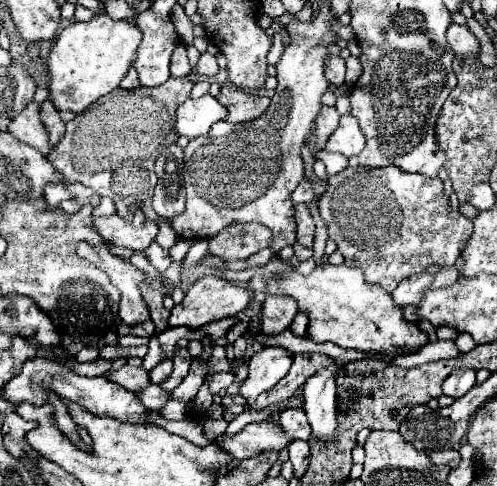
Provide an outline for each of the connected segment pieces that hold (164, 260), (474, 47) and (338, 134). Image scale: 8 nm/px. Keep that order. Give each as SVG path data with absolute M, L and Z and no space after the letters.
M152 243L152 245L144 251L144 257L146 257L158 271L166 271L166 269L170 267L170 263L172 263L170 253L168 253L164 247L160 247L158 243Z
M452 23L452 25L448 27L448 31L446 31L446 39L448 39L452 51L454 51L456 55L462 55L462 57L474 57L474 55L478 53L478 49L480 49L478 39L476 39L474 33L470 33L468 27L464 27L464 25Z
M342 115L338 129L330 135L324 149L326 151L338 151L346 157L352 157L364 149L364 133L358 125L358 121L352 115Z

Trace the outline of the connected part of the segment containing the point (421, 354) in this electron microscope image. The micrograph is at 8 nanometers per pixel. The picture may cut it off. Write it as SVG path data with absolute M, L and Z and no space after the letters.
M436 341L436 343L426 343L422 349L418 349L416 353L408 353L408 355L398 355L394 359L388 361L388 365L392 367L420 367L424 363L432 363L432 361L440 361L440 359L452 359L458 357L460 349L454 341Z

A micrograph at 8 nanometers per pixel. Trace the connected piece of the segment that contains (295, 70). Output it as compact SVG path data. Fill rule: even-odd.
M320 5L318 11L312 13L312 21L300 23L292 21L286 25L286 31L290 33L292 41L286 47L284 55L276 63L276 95L272 97L270 107L260 115L258 119L250 123L228 123L218 121L210 131L202 137L192 139L184 149L184 167L186 167L186 211L178 217L174 217L174 229L182 239L210 238L216 235L224 227L235 223L248 223L258 221L274 231L274 239L270 244L272 251L277 254L282 247L291 246L296 241L296 221L294 221L294 203L290 199L292 191L298 187L298 183L304 179L304 163L300 157L300 151L312 131L314 117L318 115L320 107L318 101L328 89L328 81L324 79L324 59L328 55L326 45L336 41L336 35L330 29L332 21L330 5ZM206 191L246 191L242 199L224 201L224 197L210 197Z

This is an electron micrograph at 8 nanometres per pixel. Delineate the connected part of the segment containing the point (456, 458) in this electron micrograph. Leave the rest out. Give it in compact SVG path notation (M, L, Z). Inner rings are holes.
M444 449L444 451L430 451L430 463L434 465L448 465L448 467L458 467L460 465L460 453L454 449Z

